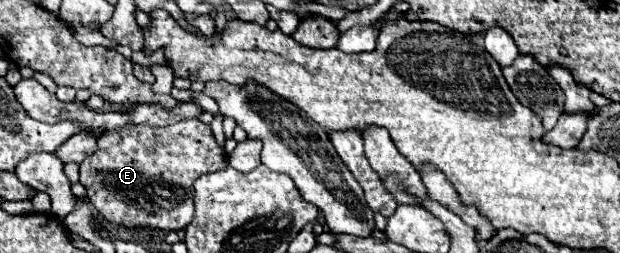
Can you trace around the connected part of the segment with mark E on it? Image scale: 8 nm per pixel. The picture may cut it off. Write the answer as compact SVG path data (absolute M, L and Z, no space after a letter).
M184 119L184 121L178 121L174 125L168 125L168 127L150 127L150 125L126 125L126 127L120 127L120 129L106 129L100 137L98 137L98 151L90 157L86 157L82 163L80 163L80 183L86 187L86 195L90 199L90 203L96 207L96 211L110 223L116 223L120 227L150 227L150 229L164 229L164 231L178 231L178 229L184 229L192 217L194 217L194 181L204 175L204 173L210 173L210 171L220 171L220 169L226 169L228 167L228 157L224 153L224 147L220 147L214 139L214 133L210 129L210 125L202 123L200 119Z

